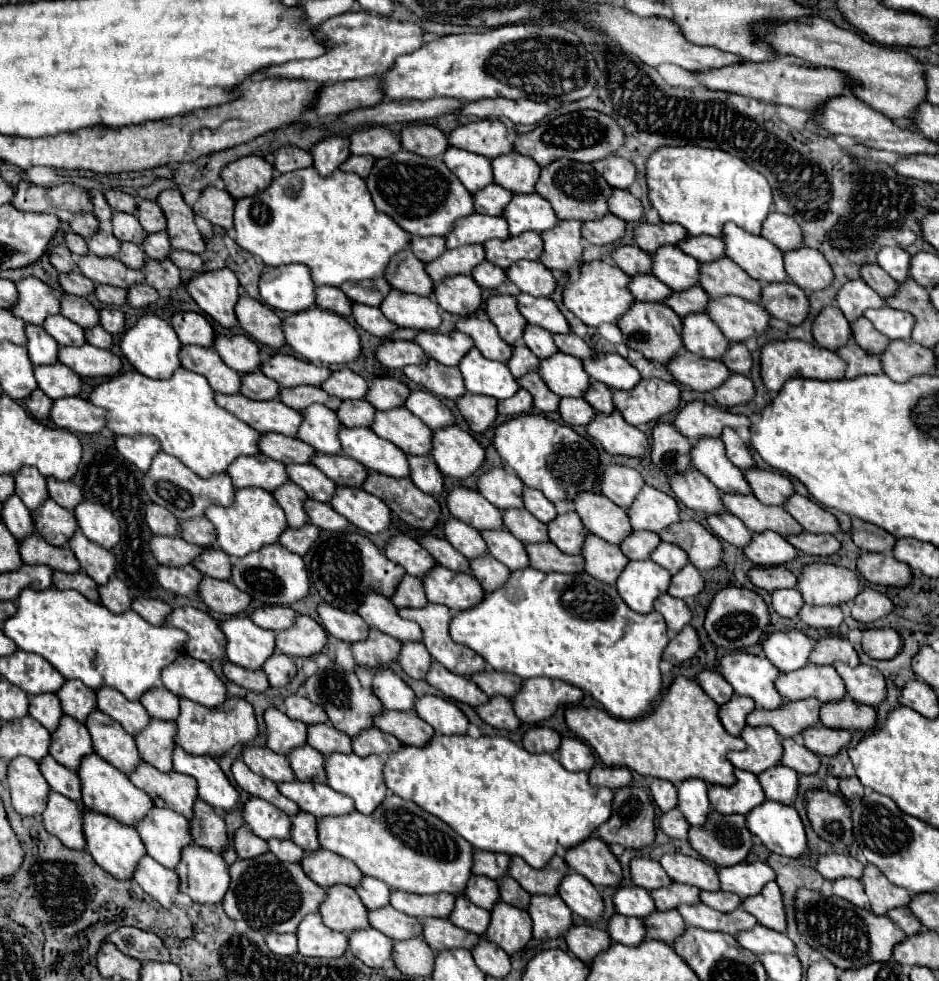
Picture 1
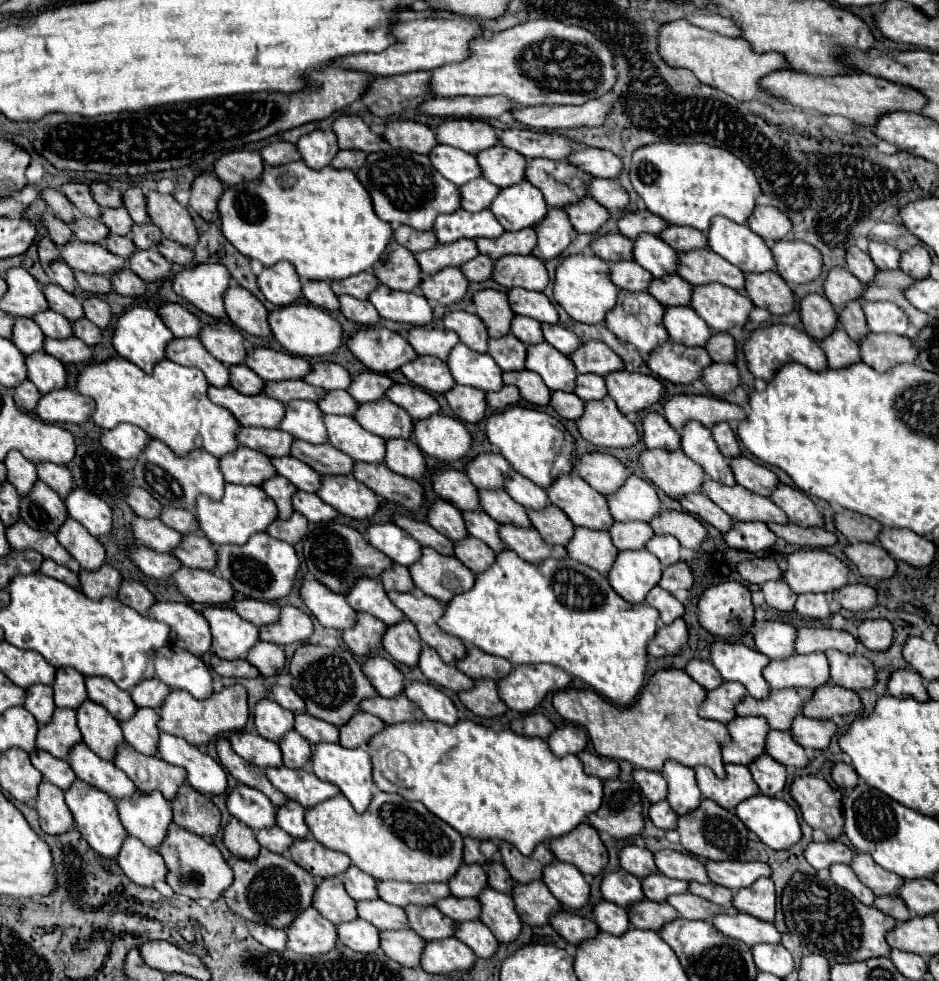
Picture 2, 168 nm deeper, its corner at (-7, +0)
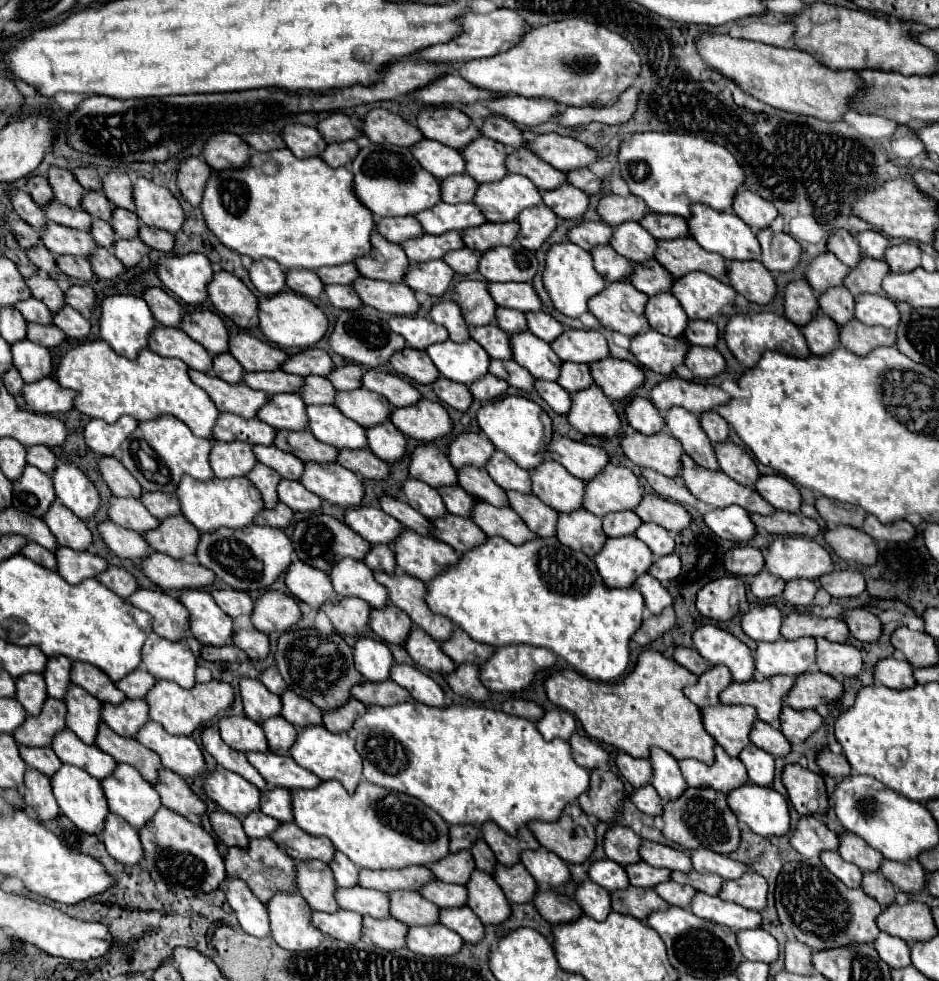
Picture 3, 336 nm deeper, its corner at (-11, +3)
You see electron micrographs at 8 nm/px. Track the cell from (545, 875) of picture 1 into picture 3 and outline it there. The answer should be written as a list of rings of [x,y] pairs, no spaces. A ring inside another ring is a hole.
[[[484,823],[482,835],[484,835],[484,841],[490,845],[490,849],[494,851],[498,863],[502,863],[506,867],[520,863],[522,851],[540,849],[540,843],[532,835],[530,827],[526,827],[526,825],[520,829],[518,837],[508,837],[508,833],[504,833],[496,823]]]

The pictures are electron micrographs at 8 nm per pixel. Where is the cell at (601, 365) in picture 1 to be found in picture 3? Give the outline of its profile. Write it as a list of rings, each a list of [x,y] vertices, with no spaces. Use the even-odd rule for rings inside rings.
[[[568,329],[556,341],[552,341],[550,347],[556,351],[556,355],[562,361],[572,361],[572,363],[590,365],[592,361],[602,361],[602,359],[610,357],[608,343],[606,343],[604,335],[598,331]]]

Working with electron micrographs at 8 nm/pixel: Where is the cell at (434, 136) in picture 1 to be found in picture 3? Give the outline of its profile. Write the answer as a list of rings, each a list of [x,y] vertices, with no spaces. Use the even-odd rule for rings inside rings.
[[[372,109],[364,119],[362,133],[374,143],[392,143],[400,147],[412,147],[424,139],[416,125],[386,109]]]

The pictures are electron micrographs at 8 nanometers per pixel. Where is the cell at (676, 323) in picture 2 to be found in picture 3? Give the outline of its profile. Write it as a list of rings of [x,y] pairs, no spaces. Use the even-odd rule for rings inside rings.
[[[658,293],[650,297],[646,305],[646,317],[652,329],[668,337],[682,337],[690,321],[672,293]]]

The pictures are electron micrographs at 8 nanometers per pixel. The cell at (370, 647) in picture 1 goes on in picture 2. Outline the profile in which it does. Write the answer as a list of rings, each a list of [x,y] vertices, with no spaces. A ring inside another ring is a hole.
[[[358,612],[356,614],[356,624],[352,628],[340,630],[342,640],[346,646],[356,654],[356,656],[370,656],[376,652],[380,644],[380,636],[384,634],[384,624],[382,620],[374,618],[372,614]]]

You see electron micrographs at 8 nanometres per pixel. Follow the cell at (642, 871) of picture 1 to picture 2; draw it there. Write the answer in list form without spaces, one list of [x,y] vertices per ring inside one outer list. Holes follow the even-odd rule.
[[[628,844],[618,852],[618,860],[626,872],[630,872],[638,878],[644,878],[648,874],[658,874],[654,868],[656,866],[654,854],[648,848],[638,848],[634,844]]]

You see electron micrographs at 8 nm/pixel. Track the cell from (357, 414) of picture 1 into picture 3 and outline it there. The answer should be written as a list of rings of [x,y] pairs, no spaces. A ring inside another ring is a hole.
[[[306,377],[304,379],[306,385],[300,391],[300,397],[308,403],[308,405],[334,405],[336,399],[336,387],[330,385],[330,381],[326,377]]]

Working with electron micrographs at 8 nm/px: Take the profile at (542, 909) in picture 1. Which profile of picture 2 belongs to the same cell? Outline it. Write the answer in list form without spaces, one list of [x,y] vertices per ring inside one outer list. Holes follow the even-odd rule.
[[[532,880],[530,884],[514,884],[512,898],[520,920],[530,926],[548,924],[550,914],[562,908],[542,880]]]

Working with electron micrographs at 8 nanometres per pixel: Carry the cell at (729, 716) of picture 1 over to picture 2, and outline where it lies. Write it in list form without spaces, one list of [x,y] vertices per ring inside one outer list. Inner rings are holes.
[[[724,682],[706,694],[704,702],[696,708],[696,712],[702,718],[712,718],[712,720],[726,724],[732,718],[736,718],[734,704],[740,702],[740,698],[744,698],[744,694],[746,694],[746,688],[742,684]]]

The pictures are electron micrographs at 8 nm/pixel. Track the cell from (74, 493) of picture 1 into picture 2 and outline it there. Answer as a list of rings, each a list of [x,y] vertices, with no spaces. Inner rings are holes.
[[[38,462],[36,464],[36,472],[38,478],[42,482],[46,482],[58,496],[66,496],[72,490],[72,474],[68,472],[66,466],[60,464],[52,464],[52,462]]]

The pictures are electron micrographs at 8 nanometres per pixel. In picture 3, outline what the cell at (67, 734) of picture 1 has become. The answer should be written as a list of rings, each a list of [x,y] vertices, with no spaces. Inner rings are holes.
[[[46,699],[44,709],[38,717],[26,717],[24,725],[14,733],[14,739],[20,745],[30,747],[48,747],[52,745],[52,737],[64,731],[64,701],[60,699]]]

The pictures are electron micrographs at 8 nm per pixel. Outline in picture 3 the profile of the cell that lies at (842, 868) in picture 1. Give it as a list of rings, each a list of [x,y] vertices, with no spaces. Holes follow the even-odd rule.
[[[802,817],[796,833],[792,835],[792,847],[804,857],[818,857],[822,851],[838,851],[840,837],[826,827],[820,817]]]

